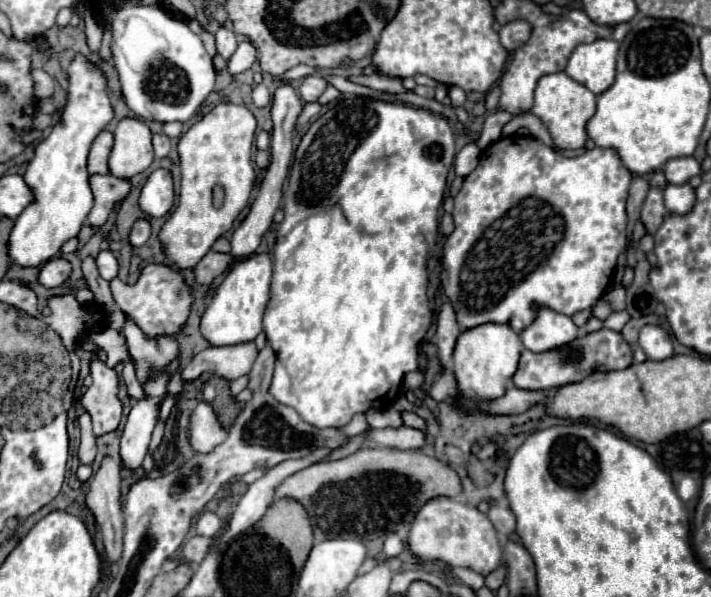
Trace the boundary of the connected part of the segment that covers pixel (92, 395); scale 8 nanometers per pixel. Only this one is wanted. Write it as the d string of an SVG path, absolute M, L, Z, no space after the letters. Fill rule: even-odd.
M94 360L90 372L94 382L82 396L82 406L92 416L94 434L104 436L114 432L122 418L122 402L118 400L120 378L102 360Z

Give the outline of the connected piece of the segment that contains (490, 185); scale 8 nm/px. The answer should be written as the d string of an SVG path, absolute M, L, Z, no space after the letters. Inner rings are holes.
M506 136L500 138L498 142L494 142L492 146L488 146L486 150L482 150L480 156L480 164L476 166L474 172L470 172L464 178L464 186L458 192L458 196L454 198L454 232L446 238L444 242L444 256L442 256L442 272L440 272L440 282L446 294L446 300L452 304L454 312L456 312L456 320L462 332L494 322L494 324L510 324L512 330L516 330L518 334L522 334L524 328L528 328L538 310L540 308L552 308L556 312L562 312L566 316L574 316L578 310L586 310L590 308L594 302L600 300L600 296L604 294L604 290L610 284L610 278L614 276L614 268L616 268L616 258L620 256L620 252L624 252L626 248L626 196L628 196L628 186L630 186L632 174L624 168L624 164L620 162L618 154L614 150L606 150L606 148L594 148L594 150L586 150L582 156L562 156L560 152L556 152L554 148L542 144L540 140L532 138L532 136Z

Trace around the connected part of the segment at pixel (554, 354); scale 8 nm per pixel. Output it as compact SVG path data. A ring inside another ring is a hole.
M602 328L598 332L578 336L572 344L560 346L558 350L548 350L542 354L534 354L530 350L524 350L512 382L516 384L516 388L552 390L552 388L560 388L562 384L568 384L568 382L578 382L596 370L628 368L632 364L632 360L634 360L634 352L632 352L630 344L622 338L622 334L608 330L608 328Z

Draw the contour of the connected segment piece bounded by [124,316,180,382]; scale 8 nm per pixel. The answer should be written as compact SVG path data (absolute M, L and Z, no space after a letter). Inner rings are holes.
M126 316L124 322L124 336L128 342L128 350L136 362L136 376L140 382L148 380L152 376L152 368L162 368L174 354L180 354L180 348L172 336L158 336L150 338L142 332L142 328Z

